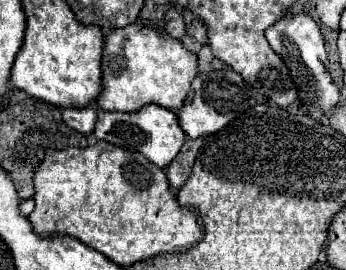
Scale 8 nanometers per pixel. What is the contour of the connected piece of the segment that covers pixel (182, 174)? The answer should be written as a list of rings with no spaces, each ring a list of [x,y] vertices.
[[[186,140],[184,142],[184,148],[180,150],[180,154],[176,156],[176,160],[168,166],[168,182],[170,182],[170,188],[172,192],[176,194],[184,182],[188,180],[190,176],[190,170],[192,170],[192,164],[196,160],[196,154],[200,150],[200,142],[202,140]]]

